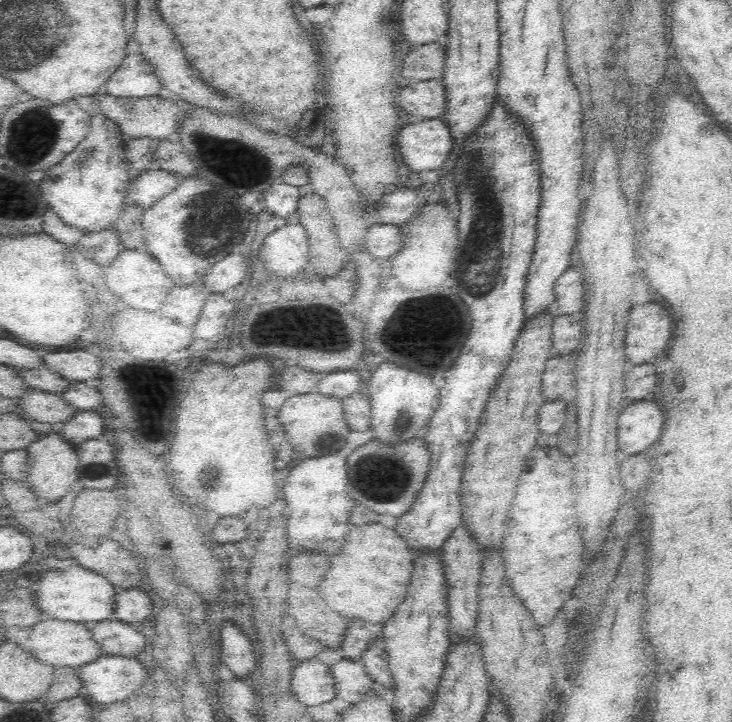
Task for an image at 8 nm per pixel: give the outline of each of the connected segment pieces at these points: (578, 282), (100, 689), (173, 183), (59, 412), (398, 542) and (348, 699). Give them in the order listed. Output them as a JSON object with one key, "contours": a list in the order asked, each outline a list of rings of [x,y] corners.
{"contours":[[[[574,263],[556,280],[554,302],[550,305],[552,319],[561,315],[580,316],[583,310],[582,269]]],[[[108,655],[91,660],[76,672],[88,701],[100,706],[124,700],[143,683],[151,670],[134,657]]],[[[148,170],[148,172],[140,174],[138,180],[128,188],[128,196],[130,196],[130,200],[134,200],[134,204],[148,210],[160,198],[172,194],[178,188],[178,184],[180,184],[178,176],[174,176],[170,172]]],[[[31,389],[20,396],[17,406],[17,412],[27,421],[37,419],[53,426],[67,421],[76,412],[61,396]]],[[[380,524],[354,526],[344,536],[344,544],[374,544],[374,546],[342,546],[338,554],[332,556],[330,568],[320,582],[320,596],[326,606],[342,616],[364,618],[368,622],[382,622],[390,618],[392,612],[406,598],[406,590],[412,578],[412,556],[406,542],[388,528]]],[[[340,659],[330,666],[336,698],[347,704],[358,702],[365,697],[375,685],[364,670],[364,663],[358,659]]]]}

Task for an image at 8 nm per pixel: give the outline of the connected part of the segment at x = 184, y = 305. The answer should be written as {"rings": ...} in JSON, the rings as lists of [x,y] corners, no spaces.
{"rings":[[[200,282],[194,286],[186,286],[186,288],[174,288],[168,294],[168,300],[166,300],[162,312],[170,320],[176,320],[176,314],[182,312],[182,316],[184,316],[182,320],[194,324],[200,318],[200,310],[202,310],[202,304],[206,298],[208,298],[208,290]]]}

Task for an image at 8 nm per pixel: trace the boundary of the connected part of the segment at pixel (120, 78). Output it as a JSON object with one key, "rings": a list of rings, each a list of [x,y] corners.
{"rings":[[[127,54],[108,84],[103,86],[103,93],[116,98],[141,99],[156,96],[161,87],[154,67],[142,54]]]}

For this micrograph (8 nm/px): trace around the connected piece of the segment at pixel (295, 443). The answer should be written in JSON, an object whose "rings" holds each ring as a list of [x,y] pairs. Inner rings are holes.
{"rings":[[[306,394],[306,396],[292,396],[288,398],[278,412],[278,420],[284,428],[286,440],[290,442],[292,450],[302,458],[322,456],[336,448],[348,448],[356,440],[349,426],[342,418],[340,400],[324,398],[320,394]],[[330,446],[330,448],[326,448]]]}

